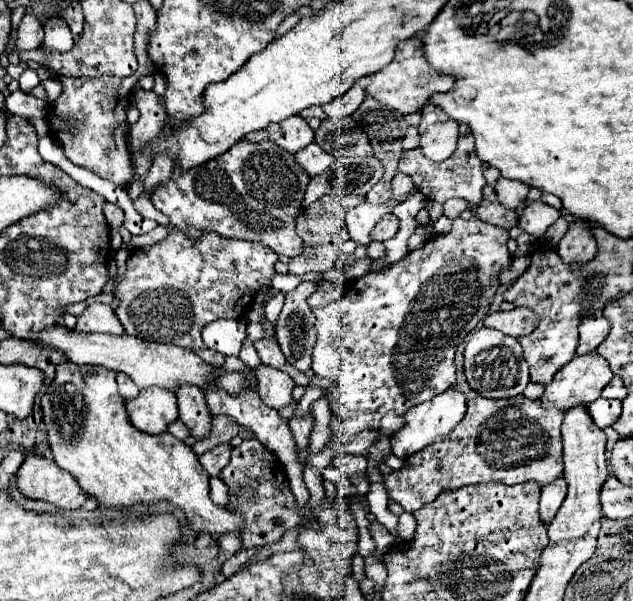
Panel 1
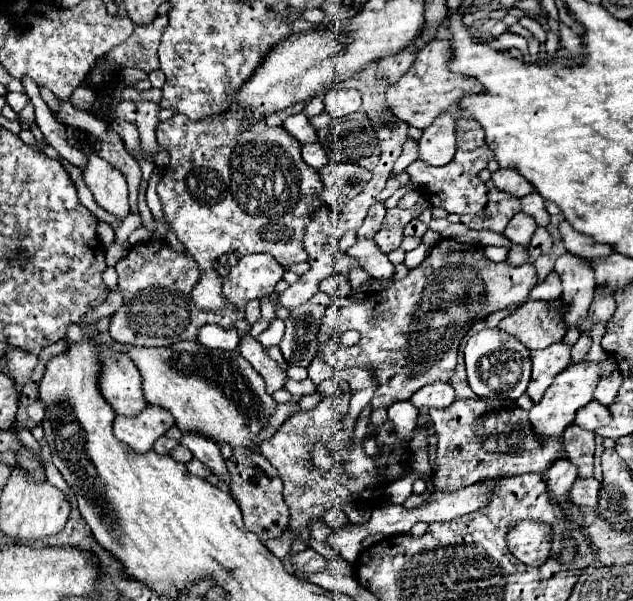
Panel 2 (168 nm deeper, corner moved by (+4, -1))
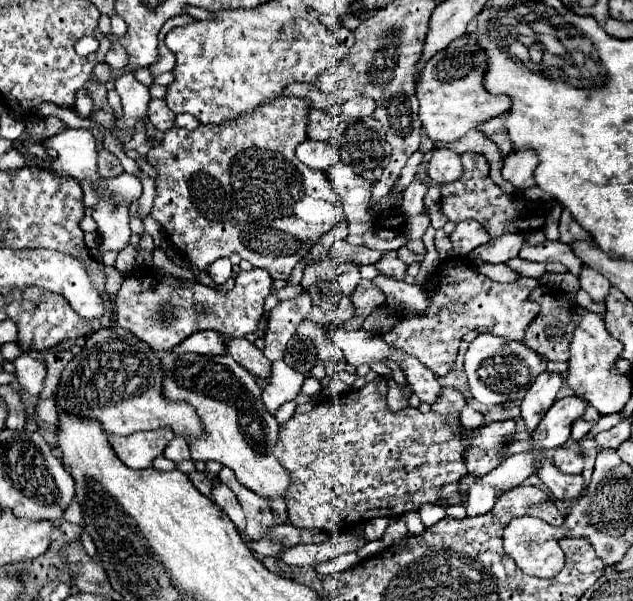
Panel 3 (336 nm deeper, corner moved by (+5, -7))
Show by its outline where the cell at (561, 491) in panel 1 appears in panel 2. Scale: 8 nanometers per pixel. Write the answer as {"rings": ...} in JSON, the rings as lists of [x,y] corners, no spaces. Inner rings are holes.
{"rings":[[[559,458],[549,470],[547,470],[547,492],[555,504],[563,506],[567,500],[567,494],[577,480],[577,468],[567,460]]]}

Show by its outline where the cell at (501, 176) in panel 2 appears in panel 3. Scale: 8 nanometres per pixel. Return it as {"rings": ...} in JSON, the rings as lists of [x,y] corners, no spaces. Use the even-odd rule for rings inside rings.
{"rings":[[[514,148],[502,168],[502,176],[514,186],[514,188],[530,188],[534,186],[534,168],[538,166],[538,156],[530,152],[528,148]]]}

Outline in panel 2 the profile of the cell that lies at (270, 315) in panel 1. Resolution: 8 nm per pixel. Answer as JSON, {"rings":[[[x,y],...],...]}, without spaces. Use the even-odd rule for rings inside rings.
{"rings":[[[275,318],[271,321],[268,329],[260,334],[257,340],[264,347],[272,347],[278,345],[283,337],[285,330],[285,322],[280,318]]]}

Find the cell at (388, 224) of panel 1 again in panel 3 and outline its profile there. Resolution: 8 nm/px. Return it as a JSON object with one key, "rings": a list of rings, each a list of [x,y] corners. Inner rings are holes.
{"rings":[[[386,252],[382,260],[376,264],[376,268],[394,280],[402,280],[406,276],[406,264],[396,256],[396,252]]]}

